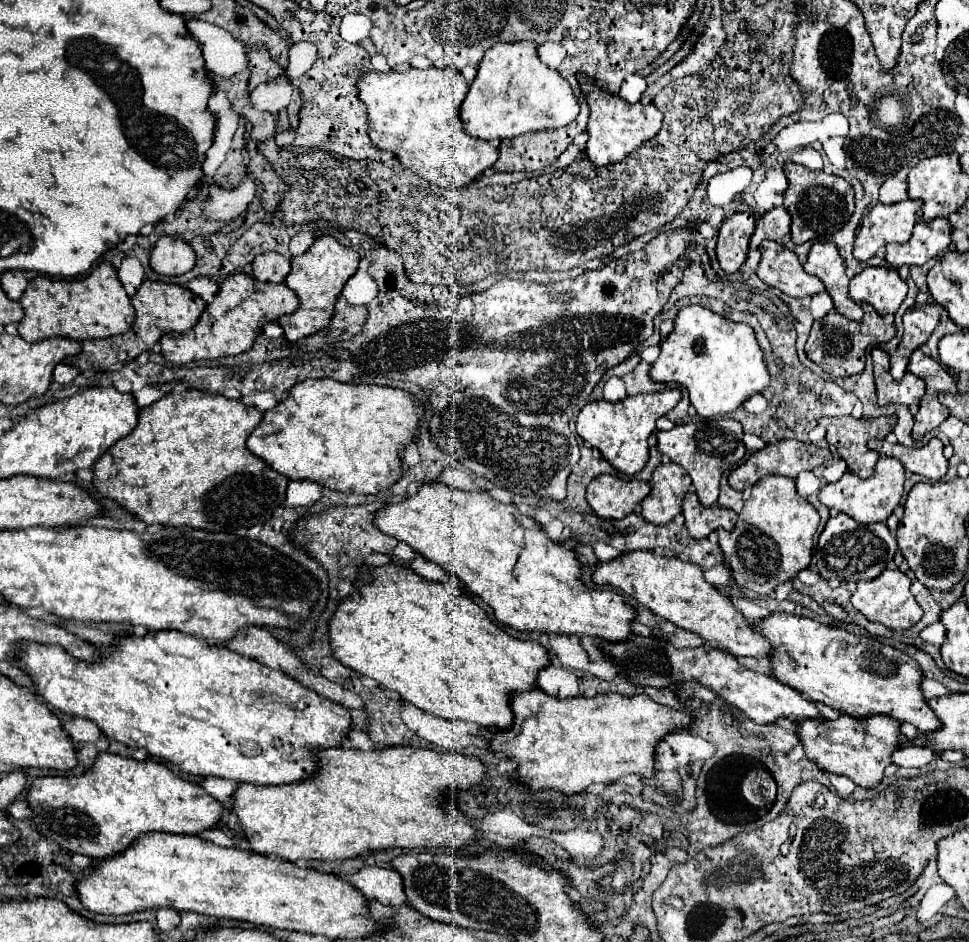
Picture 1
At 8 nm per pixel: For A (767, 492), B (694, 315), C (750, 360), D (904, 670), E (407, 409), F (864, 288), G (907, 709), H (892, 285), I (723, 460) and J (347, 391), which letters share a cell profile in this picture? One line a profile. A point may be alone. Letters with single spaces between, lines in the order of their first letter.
A
B C
D G
E J
F H
I

